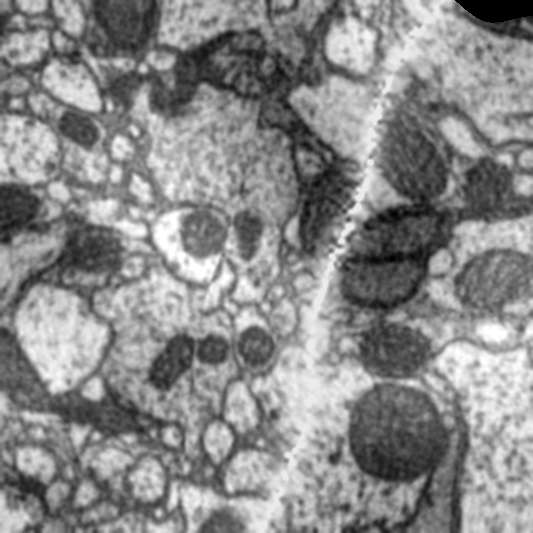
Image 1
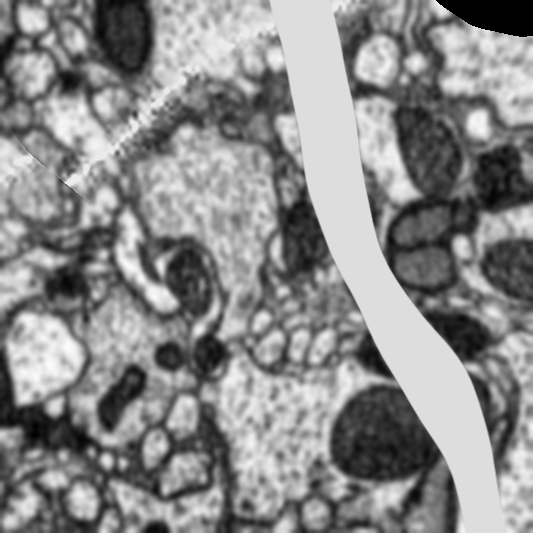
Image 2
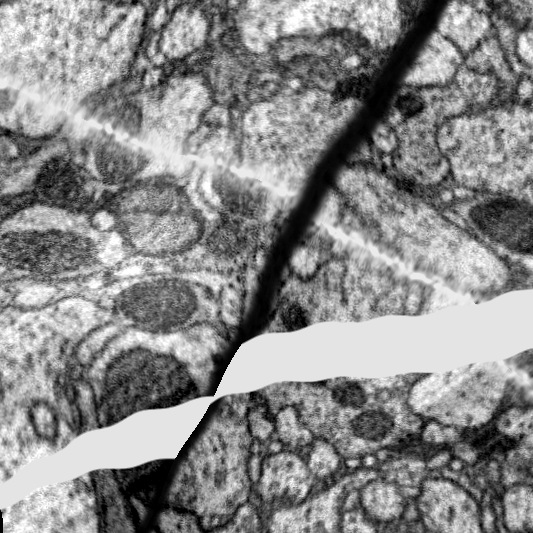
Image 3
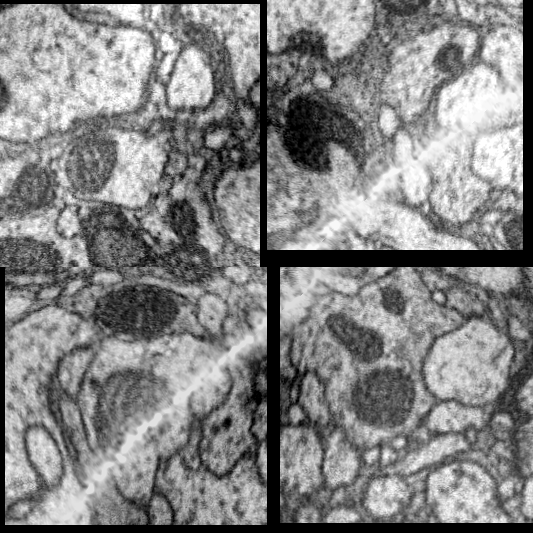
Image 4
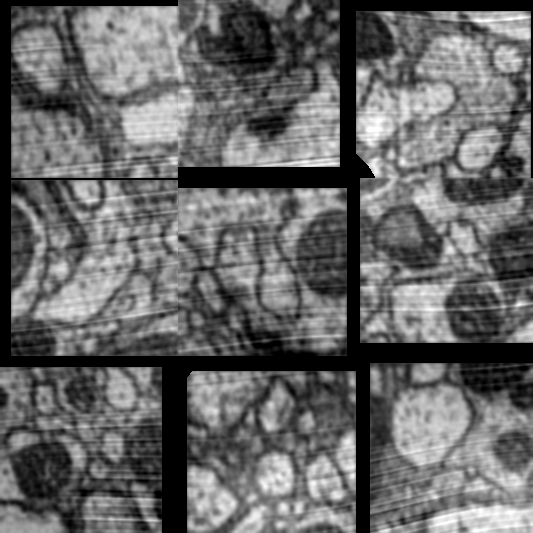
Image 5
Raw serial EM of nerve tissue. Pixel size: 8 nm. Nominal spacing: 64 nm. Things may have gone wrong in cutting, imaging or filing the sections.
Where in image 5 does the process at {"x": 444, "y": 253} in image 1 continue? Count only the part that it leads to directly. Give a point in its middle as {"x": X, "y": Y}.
{"x": 462, "y": 235}

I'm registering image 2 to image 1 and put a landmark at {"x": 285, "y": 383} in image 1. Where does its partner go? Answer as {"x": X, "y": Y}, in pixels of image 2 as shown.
{"x": 235, "y": 385}

